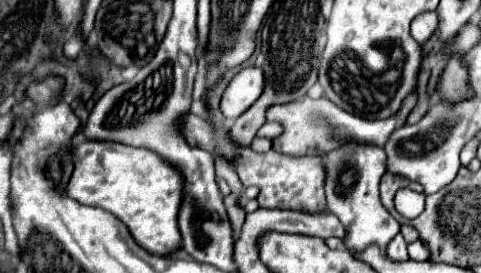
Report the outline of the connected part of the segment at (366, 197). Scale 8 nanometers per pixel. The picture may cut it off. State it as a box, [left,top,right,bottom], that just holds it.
[313,146,399,250]

